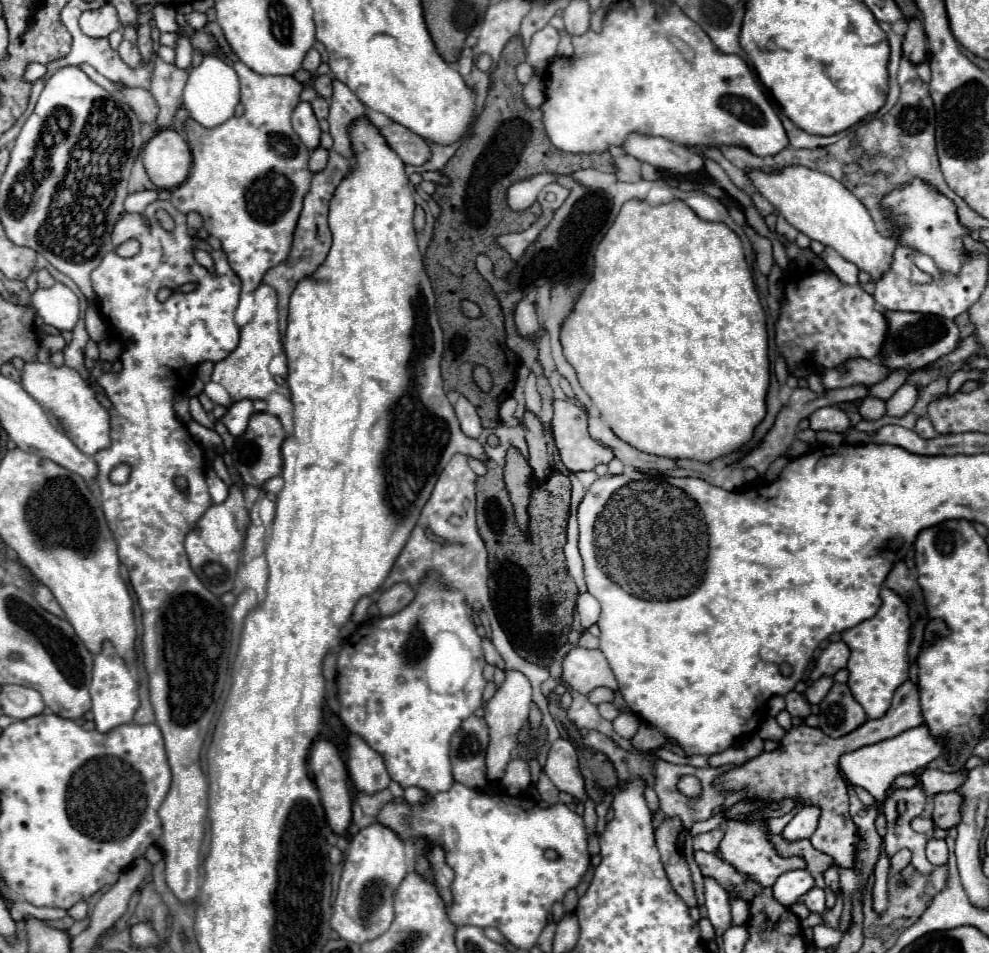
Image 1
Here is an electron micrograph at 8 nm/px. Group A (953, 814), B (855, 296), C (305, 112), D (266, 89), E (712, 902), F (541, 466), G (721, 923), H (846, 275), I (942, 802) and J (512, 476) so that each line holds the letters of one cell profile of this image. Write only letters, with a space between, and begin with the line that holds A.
A I
B
C
D
E G
F
H
J

